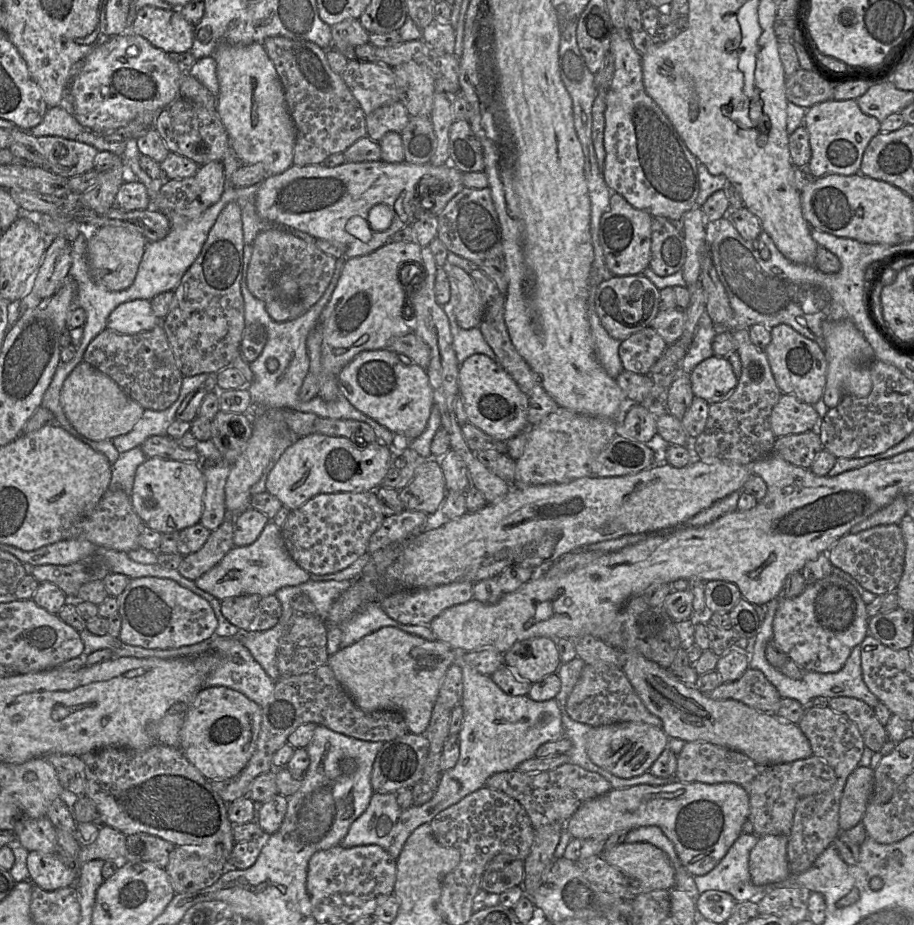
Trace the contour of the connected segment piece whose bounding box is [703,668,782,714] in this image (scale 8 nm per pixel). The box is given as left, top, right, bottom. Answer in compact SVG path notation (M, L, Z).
M747 669L741 678L721 683L715 689L703 692L714 700L732 699L762 713L776 714L780 708L780 696L776 687L756 669Z

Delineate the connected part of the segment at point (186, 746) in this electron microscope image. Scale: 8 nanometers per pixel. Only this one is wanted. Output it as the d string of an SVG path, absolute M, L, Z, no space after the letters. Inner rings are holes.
M225 686L203 688L189 707L180 730L179 748L207 779L229 779L250 760L262 723L262 707L244 694Z

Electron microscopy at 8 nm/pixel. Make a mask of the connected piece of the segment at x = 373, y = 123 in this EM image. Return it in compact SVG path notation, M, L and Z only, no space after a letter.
M401 101L387 103L366 115L367 136L379 142L389 131L401 133L410 117Z

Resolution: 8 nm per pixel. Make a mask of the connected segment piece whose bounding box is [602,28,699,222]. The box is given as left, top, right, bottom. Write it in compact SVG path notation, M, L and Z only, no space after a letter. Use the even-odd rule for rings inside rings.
M613 28L610 52L615 59L615 72L606 97L604 181L612 193L620 194L636 209L671 222L683 220L684 214L696 207L699 162L658 104L647 94L642 55L632 45L630 31Z

